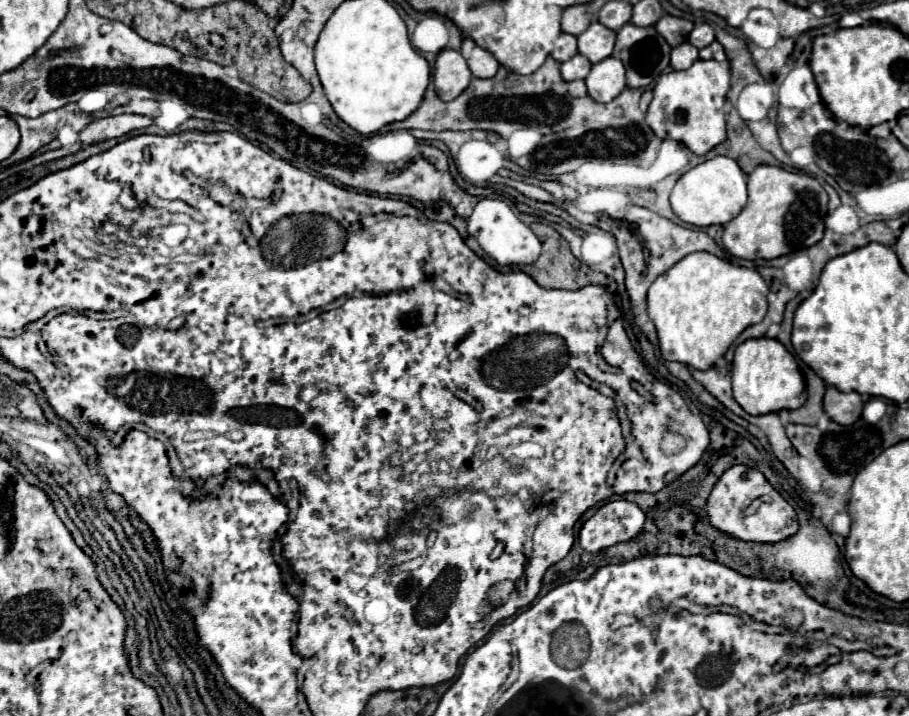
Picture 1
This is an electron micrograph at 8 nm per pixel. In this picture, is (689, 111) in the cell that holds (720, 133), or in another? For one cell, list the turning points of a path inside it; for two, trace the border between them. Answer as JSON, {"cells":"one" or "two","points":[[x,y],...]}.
{"cells":"one","points":[[698,130]]}

